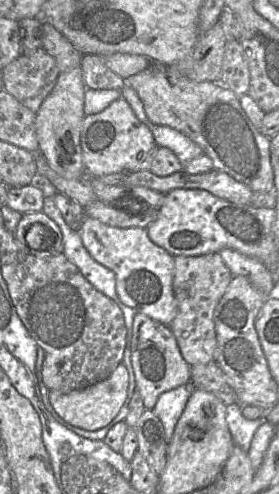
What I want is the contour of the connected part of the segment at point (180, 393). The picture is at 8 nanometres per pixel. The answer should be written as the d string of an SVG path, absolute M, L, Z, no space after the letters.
M189 382L166 391L159 396L156 405L151 409L164 427L165 438L168 444L194 388L193 384Z

